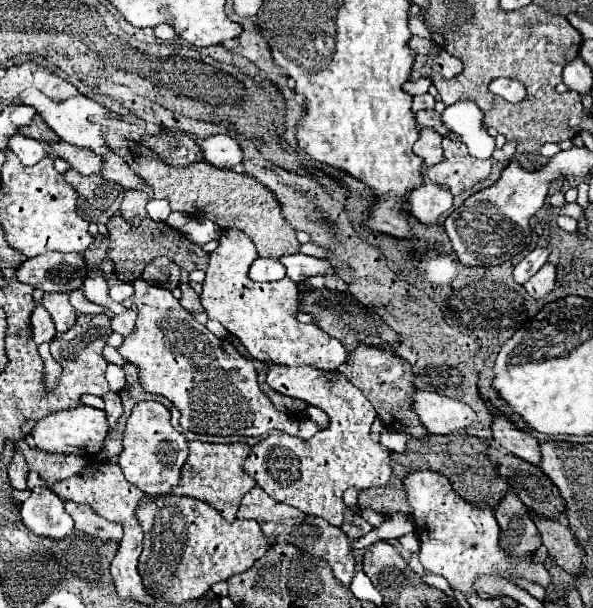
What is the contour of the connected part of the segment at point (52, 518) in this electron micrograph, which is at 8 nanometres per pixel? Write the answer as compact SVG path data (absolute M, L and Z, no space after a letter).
M35 488L21 504L23 524L37 536L61 540L71 536L75 522L63 508L63 500L49 488Z

